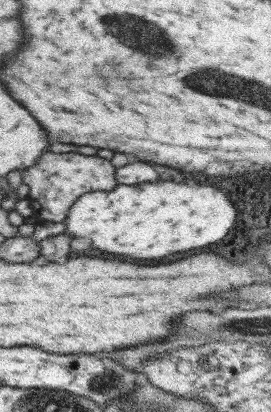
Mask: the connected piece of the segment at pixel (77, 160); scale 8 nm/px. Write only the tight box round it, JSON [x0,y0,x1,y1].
[22,154,114,222]

